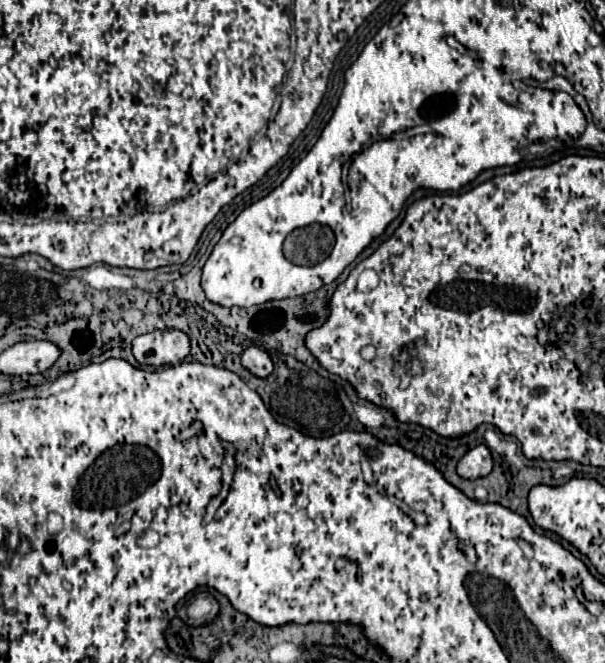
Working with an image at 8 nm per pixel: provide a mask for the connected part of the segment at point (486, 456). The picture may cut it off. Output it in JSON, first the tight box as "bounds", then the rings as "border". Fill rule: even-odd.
{"bounds":[457,444,493,478],"border":[[[479,444],[475,448],[471,448],[469,452],[465,452],[465,456],[459,460],[457,464],[457,474],[461,478],[481,478],[481,476],[487,476],[493,468],[493,458],[491,458],[491,452],[485,444]]]}

